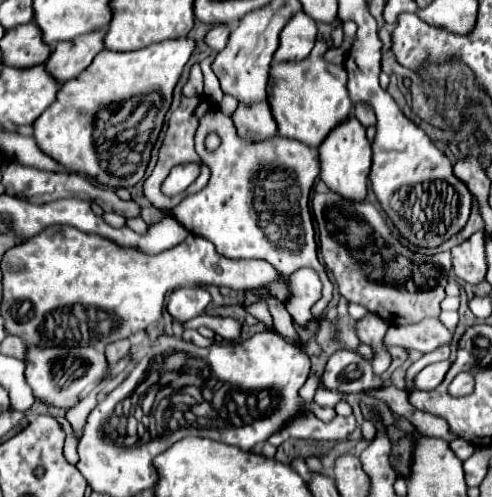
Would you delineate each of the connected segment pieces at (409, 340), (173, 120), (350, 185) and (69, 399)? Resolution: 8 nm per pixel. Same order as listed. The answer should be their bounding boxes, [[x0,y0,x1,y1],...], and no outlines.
[[384,318,452,354],[144,96,212,216],[318,114,372,200],[26,346,108,408]]

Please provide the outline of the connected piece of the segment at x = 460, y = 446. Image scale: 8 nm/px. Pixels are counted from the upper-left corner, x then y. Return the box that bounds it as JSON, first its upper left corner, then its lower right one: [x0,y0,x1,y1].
[450,438,476,461]

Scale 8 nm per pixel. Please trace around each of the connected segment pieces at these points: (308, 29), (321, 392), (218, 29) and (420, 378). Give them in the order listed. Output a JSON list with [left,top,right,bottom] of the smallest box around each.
[[274,12,316,60],[314,386,344,406],[206,24,230,50],[416,362,450,390]]

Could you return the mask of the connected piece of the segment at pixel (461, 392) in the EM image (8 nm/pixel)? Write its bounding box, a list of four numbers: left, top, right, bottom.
[448,372,474,396]

